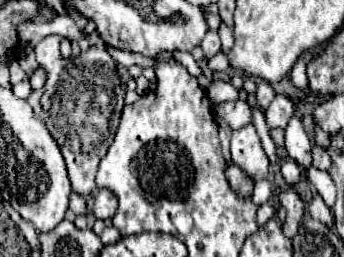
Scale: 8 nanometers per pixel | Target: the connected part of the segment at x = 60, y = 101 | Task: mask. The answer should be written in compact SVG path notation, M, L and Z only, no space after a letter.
M46 36L44 40L40 40L34 46L34 52L36 52L38 64L48 70L48 80L44 86L46 92L42 96L42 108L44 108L42 120L46 122L50 134L54 136L54 140L58 142L58 146L64 154L64 160L68 166L68 176L72 182L72 190L80 196L92 196L98 190L98 186L94 182L98 162L102 160L102 156L106 156L108 146L114 140L114 134L116 134L118 122L120 122L120 114L124 108L124 90L120 90L116 62L106 52L106 48L94 48L94 46L88 52L82 52L78 58L64 60L64 58L60 58L60 52L58 52L58 36Z

